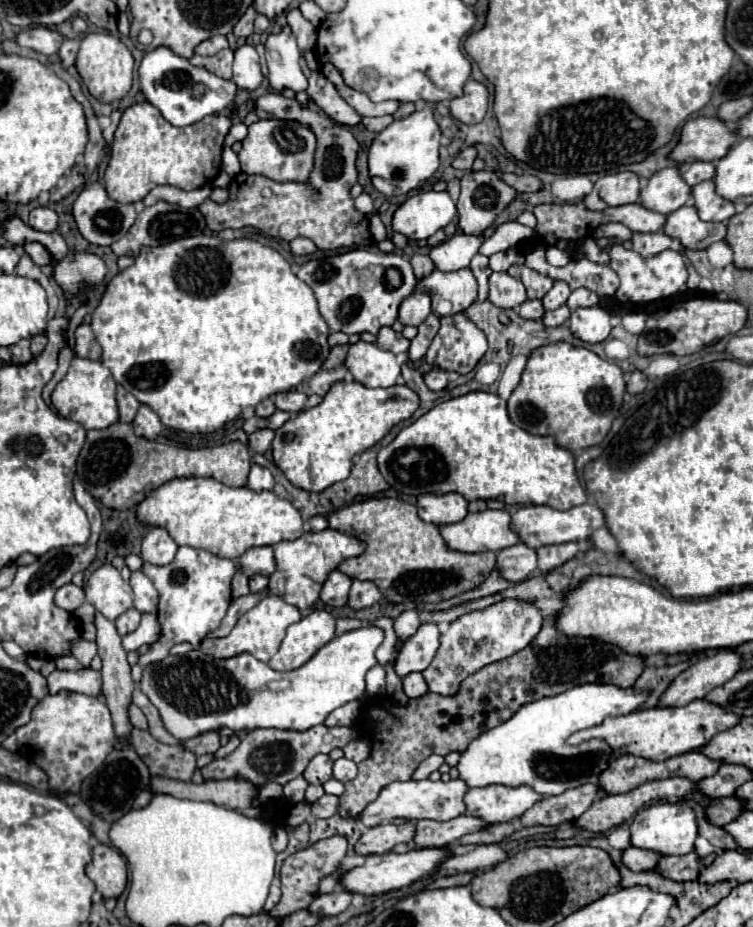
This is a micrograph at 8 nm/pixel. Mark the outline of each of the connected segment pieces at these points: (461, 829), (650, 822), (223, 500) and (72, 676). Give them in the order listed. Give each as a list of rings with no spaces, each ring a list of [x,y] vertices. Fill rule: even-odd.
[[[458,816],[448,822],[438,822],[438,820],[418,820],[416,822],[416,836],[414,844],[416,848],[432,848],[432,846],[448,846],[458,842],[462,836],[478,832],[482,828],[490,826],[488,822],[476,818],[476,816]]]
[[[676,800],[676,802],[658,802],[648,808],[642,808],[636,818],[630,824],[632,832],[632,846],[656,850],[660,854],[688,854],[694,850],[694,840],[698,836],[698,822],[696,812],[688,800]]]
[[[174,478],[166,484],[162,484],[158,490],[150,492],[144,498],[144,502],[138,504],[136,514],[148,526],[166,528],[178,546],[186,544],[192,548],[202,548],[220,558],[230,558],[230,560],[240,558],[246,550],[250,550],[254,546],[276,546],[282,540],[296,540],[304,534],[302,516],[290,500],[280,498],[272,490],[256,492],[248,486],[232,488],[222,482],[216,482],[214,478]]]
[[[84,668],[78,672],[54,670],[48,676],[48,688],[50,688],[50,694],[58,694],[60,690],[70,690],[70,692],[82,692],[88,696],[98,696],[102,688],[102,676],[92,668]]]

